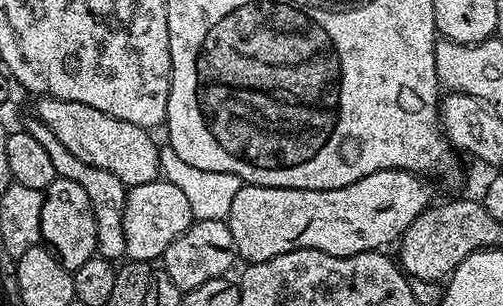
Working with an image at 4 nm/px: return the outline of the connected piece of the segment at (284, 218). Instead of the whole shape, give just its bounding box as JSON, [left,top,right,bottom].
[224,170,431,264]

